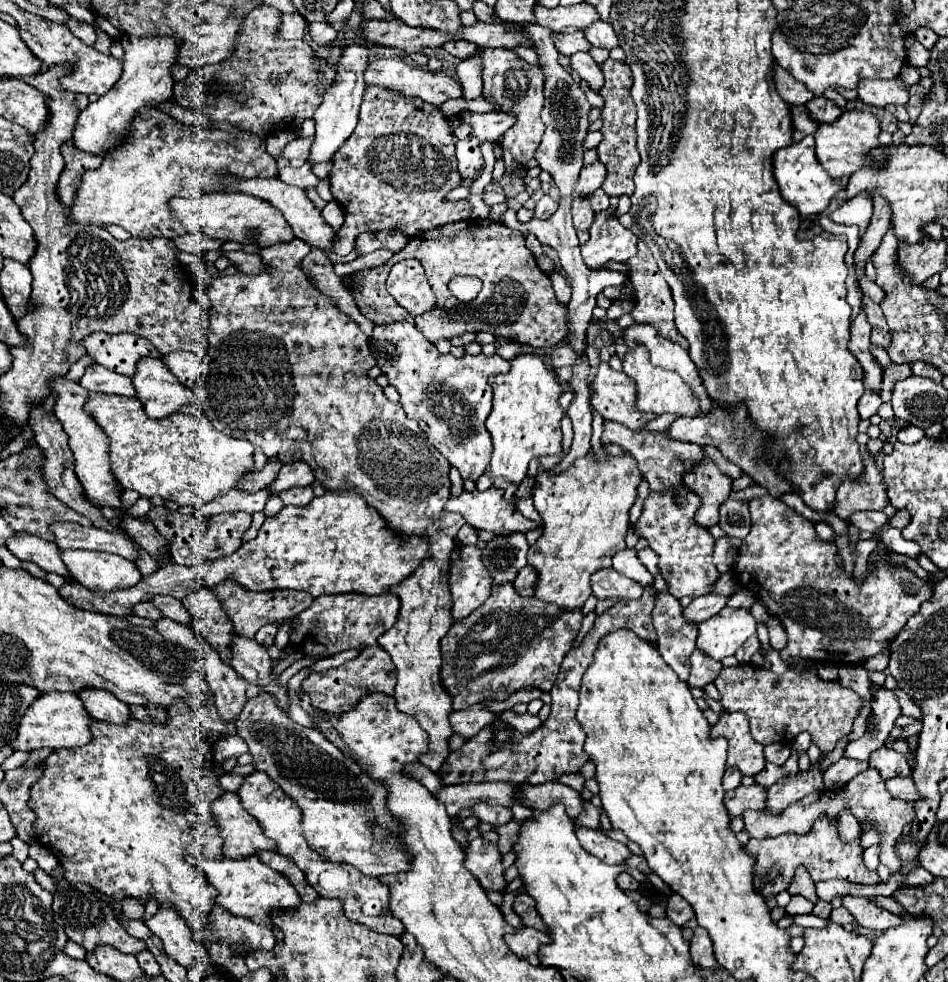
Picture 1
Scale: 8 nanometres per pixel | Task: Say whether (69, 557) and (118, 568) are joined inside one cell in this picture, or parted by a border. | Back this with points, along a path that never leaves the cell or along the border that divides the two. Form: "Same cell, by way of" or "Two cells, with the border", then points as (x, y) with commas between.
Same cell, by way of (94, 563)

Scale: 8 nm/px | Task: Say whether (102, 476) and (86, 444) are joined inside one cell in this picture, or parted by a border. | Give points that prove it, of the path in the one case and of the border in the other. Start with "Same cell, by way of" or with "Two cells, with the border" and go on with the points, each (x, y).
Same cell, by way of (90, 465)

